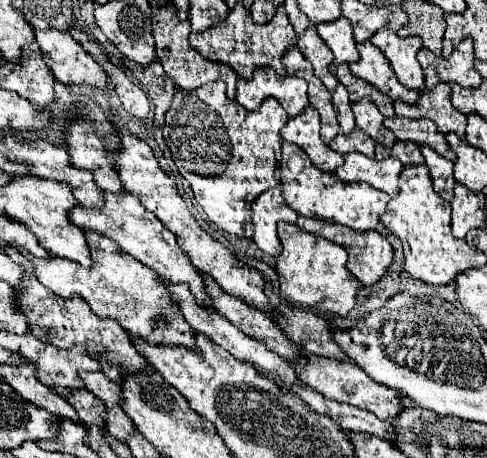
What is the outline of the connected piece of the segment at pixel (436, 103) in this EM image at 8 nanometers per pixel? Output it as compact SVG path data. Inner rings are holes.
M438 83L432 91L420 91L420 99L416 105L408 105L404 101L394 101L396 115L408 119L432 119L440 133L456 133L464 137L466 133L466 115L456 111L450 103L450 85Z

